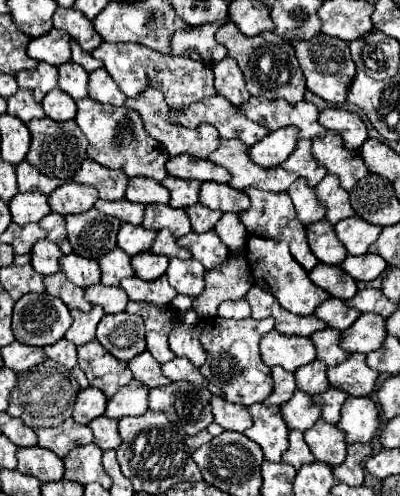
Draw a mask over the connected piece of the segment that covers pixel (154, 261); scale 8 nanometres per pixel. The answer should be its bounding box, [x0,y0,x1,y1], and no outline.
[132,252,168,280]

